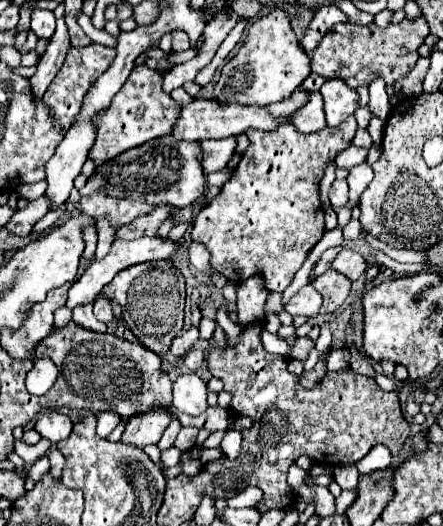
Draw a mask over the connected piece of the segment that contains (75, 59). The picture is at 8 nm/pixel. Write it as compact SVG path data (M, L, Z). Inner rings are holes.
M91 43L89 47L71 47L69 49L63 69L55 75L47 93L43 95L43 101L47 101L47 105L51 105L51 109L55 113L55 121L59 121L59 129L63 129L63 133L67 133L67 125L71 125L71 117L75 117L75 113L79 113L79 101L83 101L83 93L87 93L89 85L93 85L95 79L101 73L105 73L105 69L111 65L113 59L115 59L115 49L97 45L97 43Z

